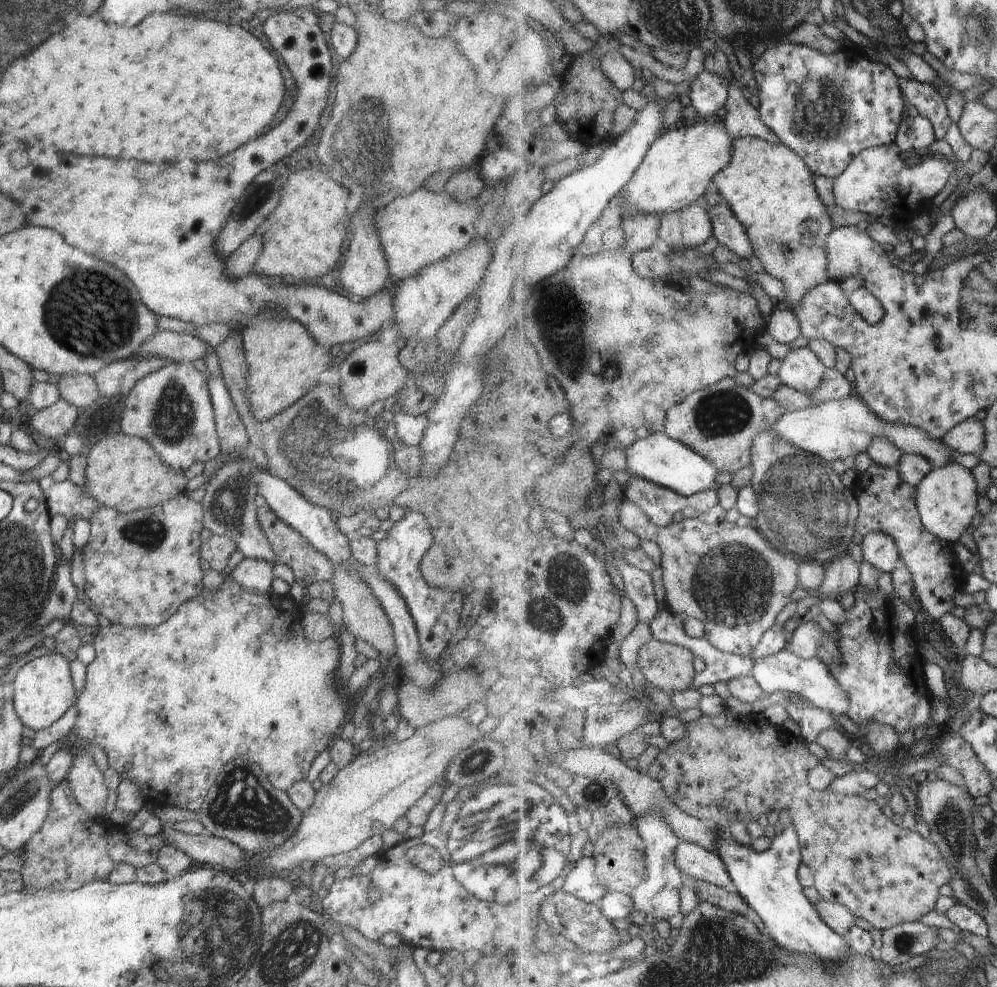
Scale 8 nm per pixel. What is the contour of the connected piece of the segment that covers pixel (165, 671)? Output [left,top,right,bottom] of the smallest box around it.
[73,571,351,813]

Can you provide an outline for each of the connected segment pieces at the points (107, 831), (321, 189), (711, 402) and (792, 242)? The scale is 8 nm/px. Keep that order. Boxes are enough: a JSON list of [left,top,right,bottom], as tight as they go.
[[19,779,166,893],[255,168,350,280],[665,378,786,474],[713,137,836,308]]

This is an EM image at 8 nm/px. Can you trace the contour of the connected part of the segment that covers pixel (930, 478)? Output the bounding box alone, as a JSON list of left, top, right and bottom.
[917,462,980,543]

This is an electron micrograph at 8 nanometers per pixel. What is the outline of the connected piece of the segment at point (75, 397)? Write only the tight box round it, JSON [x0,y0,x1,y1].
[60,374,99,409]

